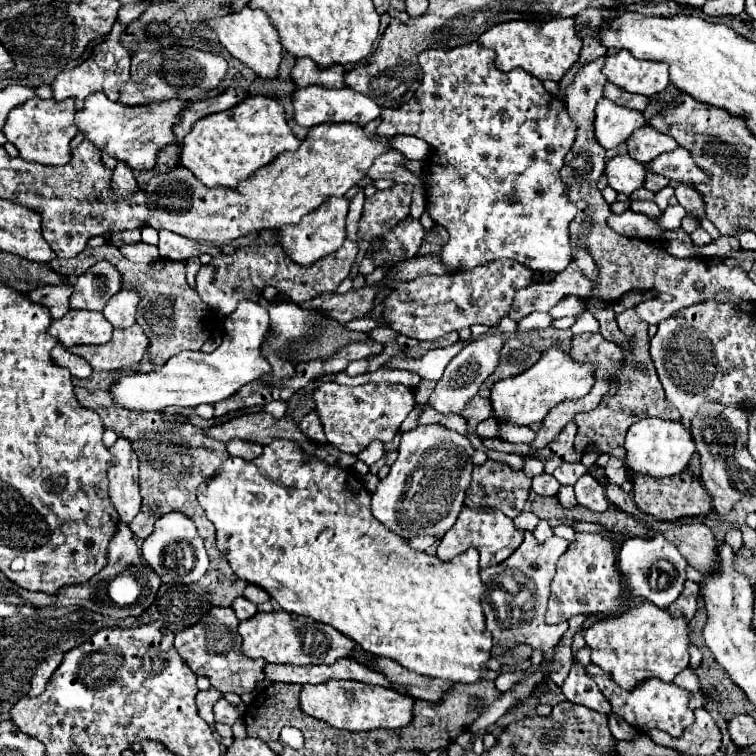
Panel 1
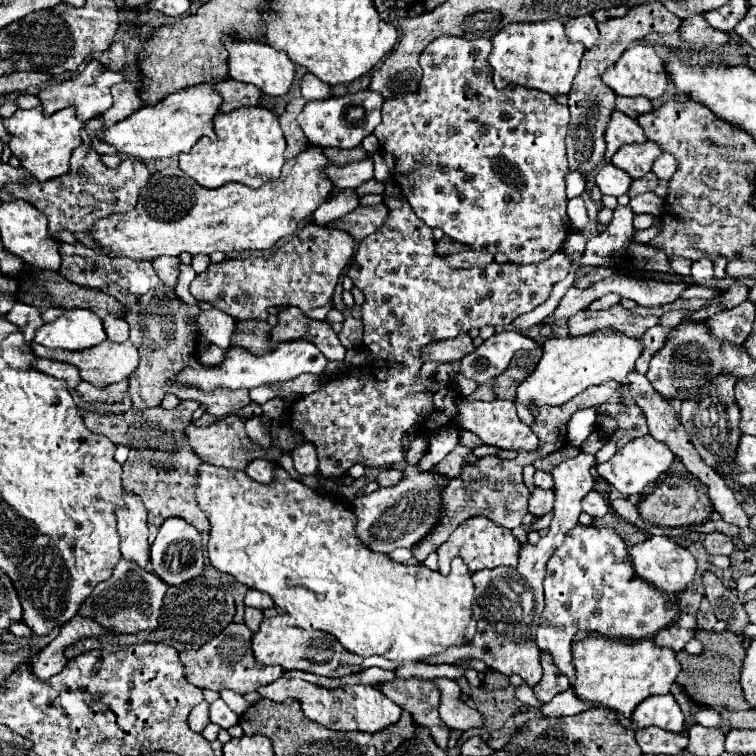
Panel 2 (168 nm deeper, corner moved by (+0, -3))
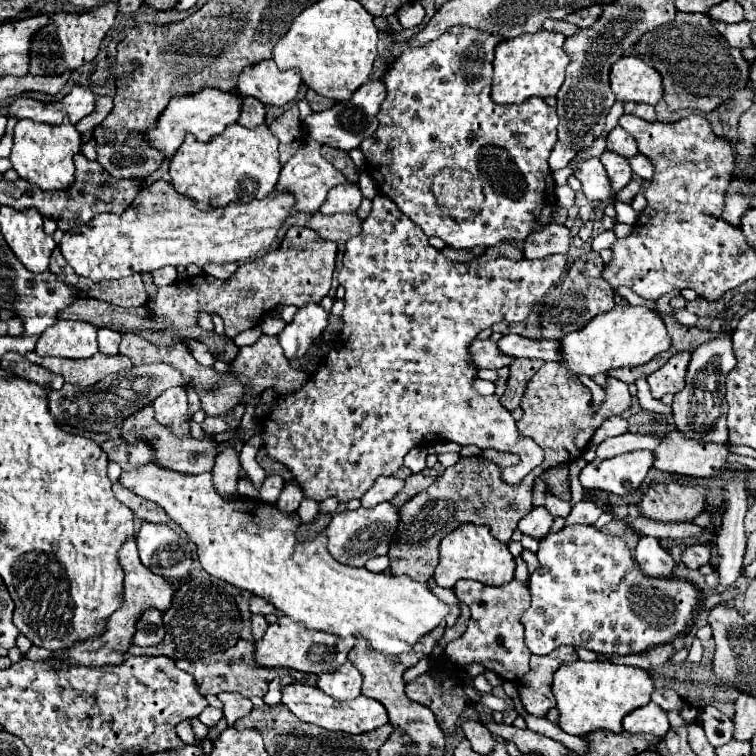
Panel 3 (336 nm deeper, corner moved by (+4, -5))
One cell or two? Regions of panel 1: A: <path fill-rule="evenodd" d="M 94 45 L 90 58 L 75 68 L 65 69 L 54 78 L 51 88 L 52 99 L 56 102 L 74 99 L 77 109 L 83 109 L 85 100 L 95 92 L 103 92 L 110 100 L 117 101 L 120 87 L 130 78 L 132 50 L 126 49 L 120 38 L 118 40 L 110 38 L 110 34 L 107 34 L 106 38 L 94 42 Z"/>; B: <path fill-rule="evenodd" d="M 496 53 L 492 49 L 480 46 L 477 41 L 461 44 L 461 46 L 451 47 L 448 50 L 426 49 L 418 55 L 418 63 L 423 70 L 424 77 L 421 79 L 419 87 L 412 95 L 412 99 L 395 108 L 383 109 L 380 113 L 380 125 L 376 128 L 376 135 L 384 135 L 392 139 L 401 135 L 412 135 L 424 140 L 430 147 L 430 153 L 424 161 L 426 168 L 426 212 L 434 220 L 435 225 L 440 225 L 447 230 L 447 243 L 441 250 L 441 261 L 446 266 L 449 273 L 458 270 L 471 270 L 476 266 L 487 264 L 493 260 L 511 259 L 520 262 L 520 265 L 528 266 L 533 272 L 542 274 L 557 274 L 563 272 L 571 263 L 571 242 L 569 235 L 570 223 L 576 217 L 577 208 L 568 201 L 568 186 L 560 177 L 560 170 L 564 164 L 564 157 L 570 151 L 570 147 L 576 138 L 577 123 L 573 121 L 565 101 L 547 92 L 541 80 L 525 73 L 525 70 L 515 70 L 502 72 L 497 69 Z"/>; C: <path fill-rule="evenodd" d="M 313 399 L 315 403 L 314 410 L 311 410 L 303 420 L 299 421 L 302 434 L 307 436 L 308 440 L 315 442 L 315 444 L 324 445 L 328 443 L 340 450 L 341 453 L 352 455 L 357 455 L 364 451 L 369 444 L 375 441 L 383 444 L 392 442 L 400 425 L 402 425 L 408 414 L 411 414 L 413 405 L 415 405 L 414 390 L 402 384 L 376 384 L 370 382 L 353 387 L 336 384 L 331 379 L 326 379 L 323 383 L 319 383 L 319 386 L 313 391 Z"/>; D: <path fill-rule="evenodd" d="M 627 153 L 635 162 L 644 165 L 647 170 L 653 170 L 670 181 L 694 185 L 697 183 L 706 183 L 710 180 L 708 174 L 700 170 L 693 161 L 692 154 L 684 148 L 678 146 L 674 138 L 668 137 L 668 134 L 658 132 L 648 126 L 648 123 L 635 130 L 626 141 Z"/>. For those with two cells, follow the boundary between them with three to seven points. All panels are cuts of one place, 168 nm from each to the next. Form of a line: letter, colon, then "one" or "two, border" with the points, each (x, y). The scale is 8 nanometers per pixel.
A: one
B: one
C: two, border (314, 410), (321, 426), (327, 442)
D: two, border (677, 145), (674, 149), (660, 153), (645, 166)

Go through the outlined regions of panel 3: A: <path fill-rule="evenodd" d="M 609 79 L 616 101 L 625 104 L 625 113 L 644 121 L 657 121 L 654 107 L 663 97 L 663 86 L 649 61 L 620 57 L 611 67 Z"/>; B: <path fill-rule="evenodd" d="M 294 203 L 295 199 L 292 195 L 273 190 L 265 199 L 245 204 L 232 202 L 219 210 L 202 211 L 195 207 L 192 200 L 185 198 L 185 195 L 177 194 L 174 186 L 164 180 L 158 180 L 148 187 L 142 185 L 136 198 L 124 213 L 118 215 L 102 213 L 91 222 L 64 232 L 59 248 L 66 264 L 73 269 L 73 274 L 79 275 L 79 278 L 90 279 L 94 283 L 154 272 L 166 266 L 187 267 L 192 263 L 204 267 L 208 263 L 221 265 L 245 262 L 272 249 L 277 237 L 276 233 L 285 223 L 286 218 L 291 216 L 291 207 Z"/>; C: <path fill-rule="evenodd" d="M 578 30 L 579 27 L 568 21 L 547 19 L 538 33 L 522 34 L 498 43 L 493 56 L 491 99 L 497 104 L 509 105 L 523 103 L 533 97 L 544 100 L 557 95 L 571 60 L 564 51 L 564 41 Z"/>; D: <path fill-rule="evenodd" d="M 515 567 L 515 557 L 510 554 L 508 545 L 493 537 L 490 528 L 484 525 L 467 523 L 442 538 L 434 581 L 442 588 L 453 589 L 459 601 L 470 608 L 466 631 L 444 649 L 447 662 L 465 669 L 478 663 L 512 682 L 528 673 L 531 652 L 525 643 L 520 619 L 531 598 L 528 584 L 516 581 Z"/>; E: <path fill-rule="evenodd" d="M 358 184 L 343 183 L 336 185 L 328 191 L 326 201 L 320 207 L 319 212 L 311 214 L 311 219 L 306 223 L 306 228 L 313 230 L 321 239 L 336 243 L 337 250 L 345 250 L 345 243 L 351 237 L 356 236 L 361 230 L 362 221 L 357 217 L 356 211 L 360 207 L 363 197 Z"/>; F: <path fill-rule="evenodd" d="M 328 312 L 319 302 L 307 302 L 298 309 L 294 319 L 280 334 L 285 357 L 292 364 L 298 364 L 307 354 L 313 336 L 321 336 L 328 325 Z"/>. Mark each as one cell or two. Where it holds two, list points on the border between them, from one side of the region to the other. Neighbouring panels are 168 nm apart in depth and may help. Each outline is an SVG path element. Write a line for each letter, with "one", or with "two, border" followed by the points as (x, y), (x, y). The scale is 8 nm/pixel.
A: two, border (625, 104), (628, 101), (634, 101), (645, 102), (654, 106)
B: one
C: two, border (542, 28), (559, 32), (566, 38)
D: two, border (515, 578), (499, 586), (485, 585), (470, 578), (462, 578), (453, 588)
E: two, border (319, 212), (326, 215), (351, 212), (355, 214)
F: one

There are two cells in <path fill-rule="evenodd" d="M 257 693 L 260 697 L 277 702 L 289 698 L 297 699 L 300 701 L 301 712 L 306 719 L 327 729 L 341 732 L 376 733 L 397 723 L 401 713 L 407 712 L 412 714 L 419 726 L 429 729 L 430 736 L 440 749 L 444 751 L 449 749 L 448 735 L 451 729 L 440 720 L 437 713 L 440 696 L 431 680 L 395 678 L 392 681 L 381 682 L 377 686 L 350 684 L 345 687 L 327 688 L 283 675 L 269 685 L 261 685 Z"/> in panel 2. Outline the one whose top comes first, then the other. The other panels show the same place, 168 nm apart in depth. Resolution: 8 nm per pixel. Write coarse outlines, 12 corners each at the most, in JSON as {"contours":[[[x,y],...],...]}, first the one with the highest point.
{"contours":[[[281,676],[260,697],[300,701],[306,719],[376,733],[403,709],[377,686],[327,688]],[[395,678],[377,688],[449,749],[431,680]]]}

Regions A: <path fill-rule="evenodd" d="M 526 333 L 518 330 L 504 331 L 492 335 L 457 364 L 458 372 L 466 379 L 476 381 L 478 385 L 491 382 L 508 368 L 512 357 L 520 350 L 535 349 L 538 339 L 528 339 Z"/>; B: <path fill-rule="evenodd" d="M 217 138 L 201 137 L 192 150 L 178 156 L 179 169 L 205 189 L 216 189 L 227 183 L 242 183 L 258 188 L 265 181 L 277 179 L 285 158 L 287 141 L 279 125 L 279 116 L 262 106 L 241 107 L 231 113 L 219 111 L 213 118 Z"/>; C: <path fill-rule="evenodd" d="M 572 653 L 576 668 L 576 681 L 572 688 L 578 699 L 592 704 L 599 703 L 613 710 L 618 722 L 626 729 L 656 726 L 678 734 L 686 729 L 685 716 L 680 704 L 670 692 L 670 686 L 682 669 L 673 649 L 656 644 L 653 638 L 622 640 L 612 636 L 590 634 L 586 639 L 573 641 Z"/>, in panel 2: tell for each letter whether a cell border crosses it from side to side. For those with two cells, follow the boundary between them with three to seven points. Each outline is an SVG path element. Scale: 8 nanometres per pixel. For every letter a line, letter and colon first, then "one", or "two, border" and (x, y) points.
A: one
B: one
C: two, border (669, 692), (647, 696), (633, 709), (630, 716), (625, 716), (618, 710), (614, 711)

